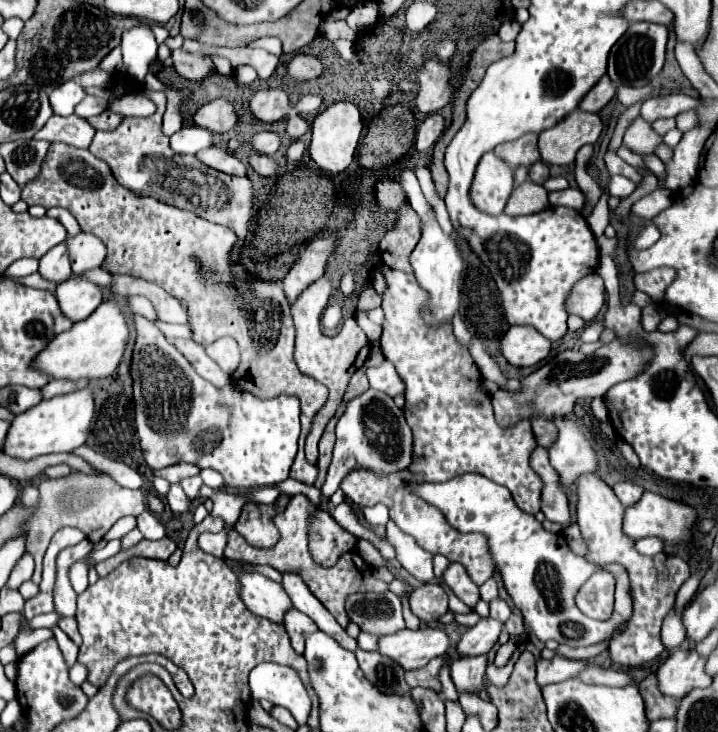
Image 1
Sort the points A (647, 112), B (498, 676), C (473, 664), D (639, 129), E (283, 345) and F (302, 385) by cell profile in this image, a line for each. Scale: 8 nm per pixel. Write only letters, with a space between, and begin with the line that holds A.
A
B
C
D
E F

